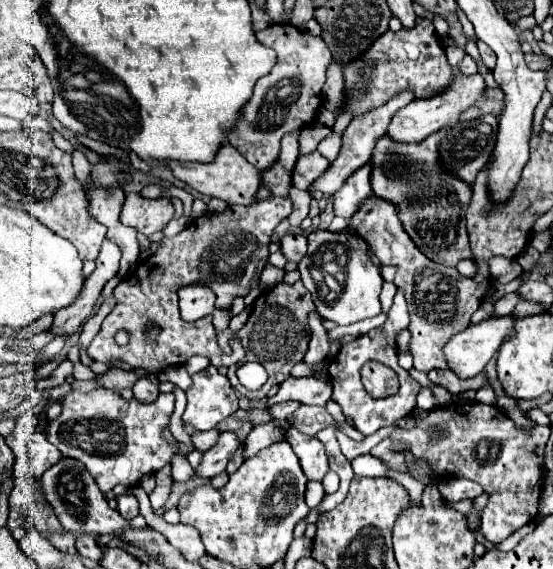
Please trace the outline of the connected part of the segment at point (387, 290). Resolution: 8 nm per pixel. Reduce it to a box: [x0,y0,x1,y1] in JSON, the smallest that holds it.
[381,283,397,313]

